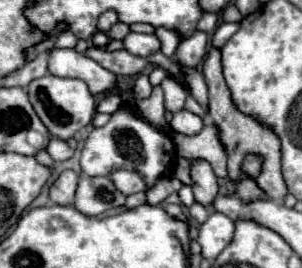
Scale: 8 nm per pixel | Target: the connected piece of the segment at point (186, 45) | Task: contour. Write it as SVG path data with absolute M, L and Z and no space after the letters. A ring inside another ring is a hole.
M194 32L190 38L182 40L178 50L176 50L176 58L186 64L186 66L198 66L204 56L208 52L208 38L204 32Z

